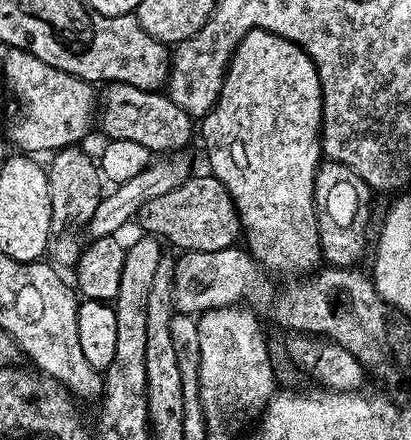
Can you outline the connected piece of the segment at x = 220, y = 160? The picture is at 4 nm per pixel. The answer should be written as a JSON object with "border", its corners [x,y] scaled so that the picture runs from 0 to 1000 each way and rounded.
{"border":[[[611,70],[589,84],[589,93],[574,105],[564,123],[564,136],[555,141],[555,159],[545,166],[545,191],[535,205],[535,218],[523,239],[494,264],[482,289],[482,307],[496,314],[496,334],[506,341],[506,370],[513,395],[523,398],[540,420],[560,439],[569,457],[574,480],[584,489],[584,511],[591,541],[599,545],[601,568],[630,598],[645,618],[693,616],[701,625],[730,625],[737,616],[759,620],[781,605],[779,532],[774,530],[774,493],[769,491],[769,459],[764,457],[764,402],[783,368],[783,336],[779,332],[779,277],[783,275],[783,193],[774,175],[774,157],[764,139],[725,102],[696,93],[655,70]]]}

